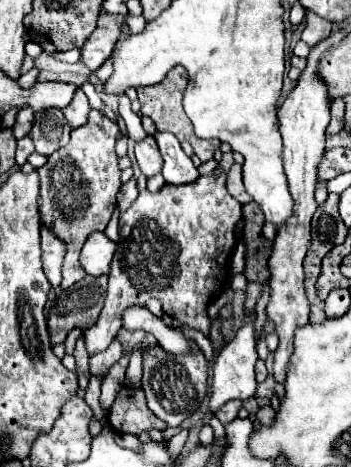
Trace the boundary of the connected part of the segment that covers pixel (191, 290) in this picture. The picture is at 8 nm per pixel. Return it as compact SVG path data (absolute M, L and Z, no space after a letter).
M219 166L219 176L211 172L207 176L199 176L191 184L181 184L181 186L165 184L155 194L143 190L143 194L139 194L137 200L121 214L119 218L121 238L117 242L117 250L109 268L109 290L107 290L105 306L101 310L97 324L83 332L89 354L103 352L111 344L111 340L117 336L123 324L123 310L127 310L127 306L145 306L147 300L151 298L157 298L161 302L165 314L177 318L185 326L195 328L207 336L211 328L211 320L207 316L207 304L221 294L229 278L227 258L235 248L237 242L235 228L243 216L241 204L227 192L225 182L227 182L227 172Z

